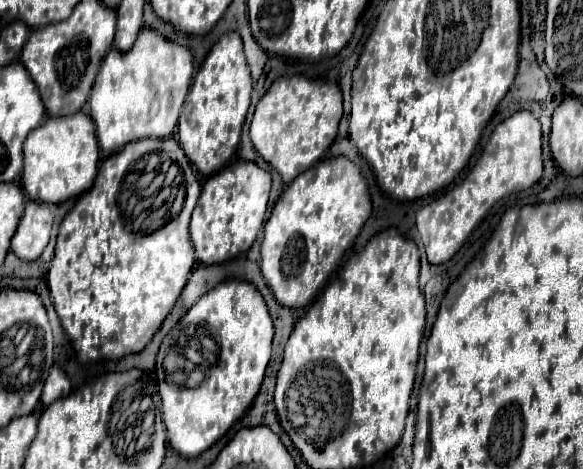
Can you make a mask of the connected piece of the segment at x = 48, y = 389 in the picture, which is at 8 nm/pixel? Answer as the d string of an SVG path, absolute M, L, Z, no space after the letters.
M57 366L51 368L51 374L43 386L43 394L41 394L41 404L43 406L49 406L53 404L55 400L59 398L65 398L67 394L71 392L71 384L69 384L69 378L65 376L65 372Z

